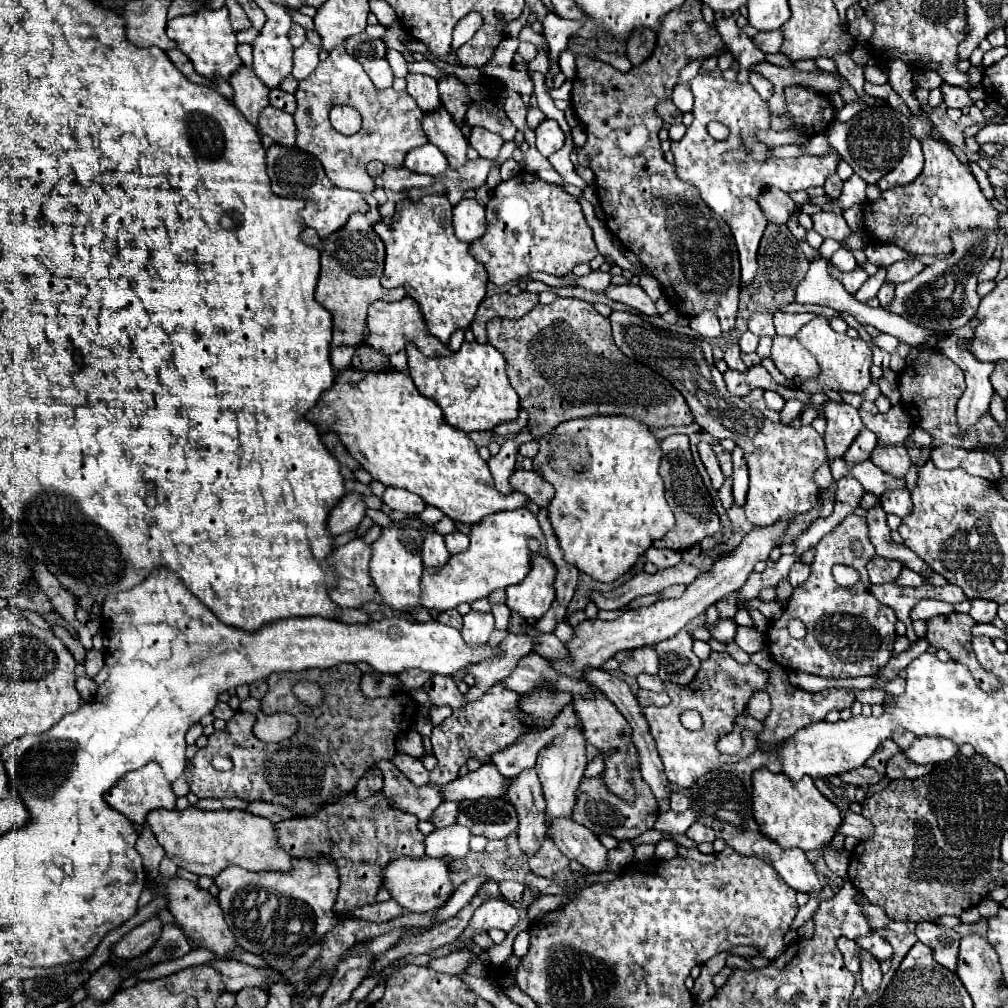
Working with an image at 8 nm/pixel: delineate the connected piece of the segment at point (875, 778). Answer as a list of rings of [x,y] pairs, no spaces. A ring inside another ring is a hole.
[[[860,766],[856,770],[850,770],[848,774],[842,774],[840,778],[842,782],[854,784],[854,786],[870,786],[870,784],[878,784],[884,778],[884,774],[878,774],[874,768]]]

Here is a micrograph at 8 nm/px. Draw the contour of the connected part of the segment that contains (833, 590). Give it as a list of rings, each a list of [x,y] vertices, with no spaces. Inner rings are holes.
[[[854,514],[840,522],[840,526],[832,530],[832,534],[826,534],[818,542],[808,582],[794,588],[784,614],[774,620],[768,630],[768,648],[772,658],[780,666],[788,666],[824,678],[856,678],[872,676],[888,664],[896,638],[896,614],[892,614],[892,608],[876,602],[876,598],[872,598],[872,594],[868,594],[866,590],[866,586],[870,584],[866,574],[866,564],[870,558],[874,558],[874,550],[868,540],[868,526],[864,518]],[[852,542],[862,544],[860,554],[852,552]],[[834,564],[844,564],[858,570],[862,580],[850,588],[836,584],[832,576]],[[790,618],[800,618],[804,622],[808,630],[806,638],[794,640],[792,636],[788,636],[786,624]],[[816,624],[822,624],[820,634],[816,630]]]

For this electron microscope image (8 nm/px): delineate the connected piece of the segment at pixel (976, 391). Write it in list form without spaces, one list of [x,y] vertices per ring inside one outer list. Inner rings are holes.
[[[972,320],[972,322],[968,322],[968,326],[962,326],[960,330],[956,330],[954,334],[950,334],[946,340],[942,340],[938,344],[938,350],[942,354],[946,354],[954,364],[958,364],[962,368],[962,372],[964,372],[964,378],[966,378],[966,392],[958,400],[958,418],[960,418],[960,426],[964,426],[964,430],[970,428],[972,424],[976,424],[980,420],[980,416],[984,416],[984,414],[990,412],[988,406],[990,406],[990,400],[994,396],[992,384],[988,380],[990,374],[992,374],[992,370],[994,370],[994,364],[992,362],[980,362],[980,360],[976,360],[970,350],[966,350],[964,346],[960,346],[960,342],[972,340],[972,334],[974,334],[976,326],[978,326],[978,322]]]

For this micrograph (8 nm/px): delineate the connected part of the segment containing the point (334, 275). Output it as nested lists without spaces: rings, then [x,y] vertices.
[[[372,196],[368,202],[368,214],[352,214],[350,220],[330,234],[328,238],[318,238],[314,230],[304,228],[302,240],[314,244],[320,250],[320,278],[316,286],[316,300],[332,314],[334,338],[332,346],[358,346],[368,336],[366,312],[374,300],[402,300],[406,290],[386,290],[380,286],[380,276],[384,270],[384,244],[374,232],[374,224],[380,222],[378,202]]]

